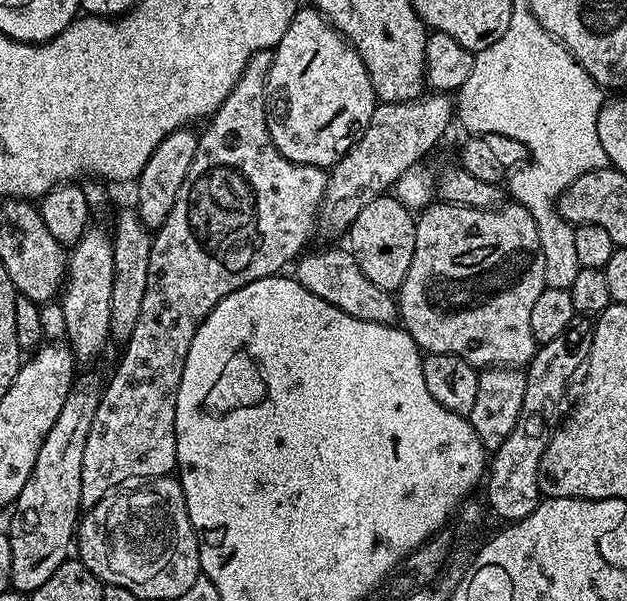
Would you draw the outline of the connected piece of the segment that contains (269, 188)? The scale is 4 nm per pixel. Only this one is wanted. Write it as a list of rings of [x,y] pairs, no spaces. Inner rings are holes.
[[[272,50],[254,52],[242,68],[242,76],[238,76],[238,84],[222,100],[222,104],[207,119],[208,127],[198,134],[198,148],[194,152],[194,160],[186,172],[186,180],[182,180],[182,188],[178,192],[178,200],[174,200],[174,208],[170,208],[170,216],[160,229],[155,231],[150,248],[150,273],[146,276],[146,297],[142,300],[142,312],[138,312],[138,324],[134,324],[134,332],[123,343],[124,355],[112,374],[112,379],[103,387],[98,412],[94,412],[94,420],[90,428],[90,436],[86,436],[86,444],[82,452],[82,496],[81,507],[87,508],[98,504],[107,494],[113,493],[125,484],[135,483],[137,480],[151,480],[153,478],[169,477],[176,470],[176,397],[178,384],[182,384],[182,368],[186,364],[186,352],[190,352],[190,340],[194,340],[194,332],[198,332],[200,325],[206,320],[209,312],[218,305],[223,298],[230,296],[230,292],[238,292],[246,284],[254,280],[270,278],[281,273],[284,265],[295,263],[301,257],[304,245],[312,238],[312,233],[318,230],[318,215],[320,206],[324,202],[324,193],[328,187],[328,174],[319,166],[307,166],[291,162],[274,144],[266,124],[266,84],[272,67]]]

